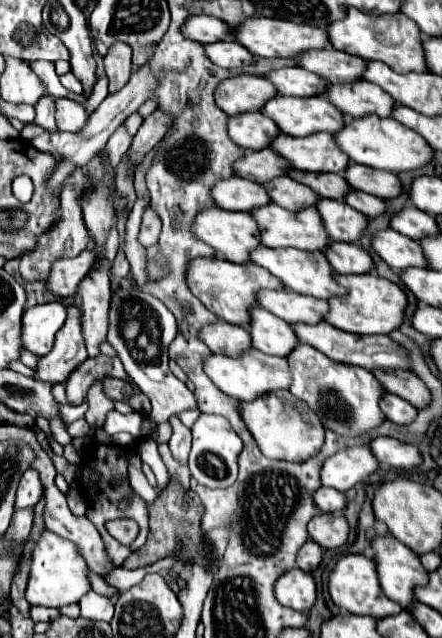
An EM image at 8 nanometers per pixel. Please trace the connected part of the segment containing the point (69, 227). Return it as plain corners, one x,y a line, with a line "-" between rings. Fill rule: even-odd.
67,187
61,193
61,209
59,209
57,223
53,225
53,229
49,229
49,233
39,237
39,243
37,243
37,247
33,251
29,251
29,253
25,253
21,257
19,273
21,273
23,281
29,281
29,283
33,283
33,281
47,281
51,265
57,259
77,257
83,249
87,249
87,245
89,245
89,235
87,235
87,229
85,229
85,223
83,223
83,213
81,213
79,199
77,199
75,191
71,187

